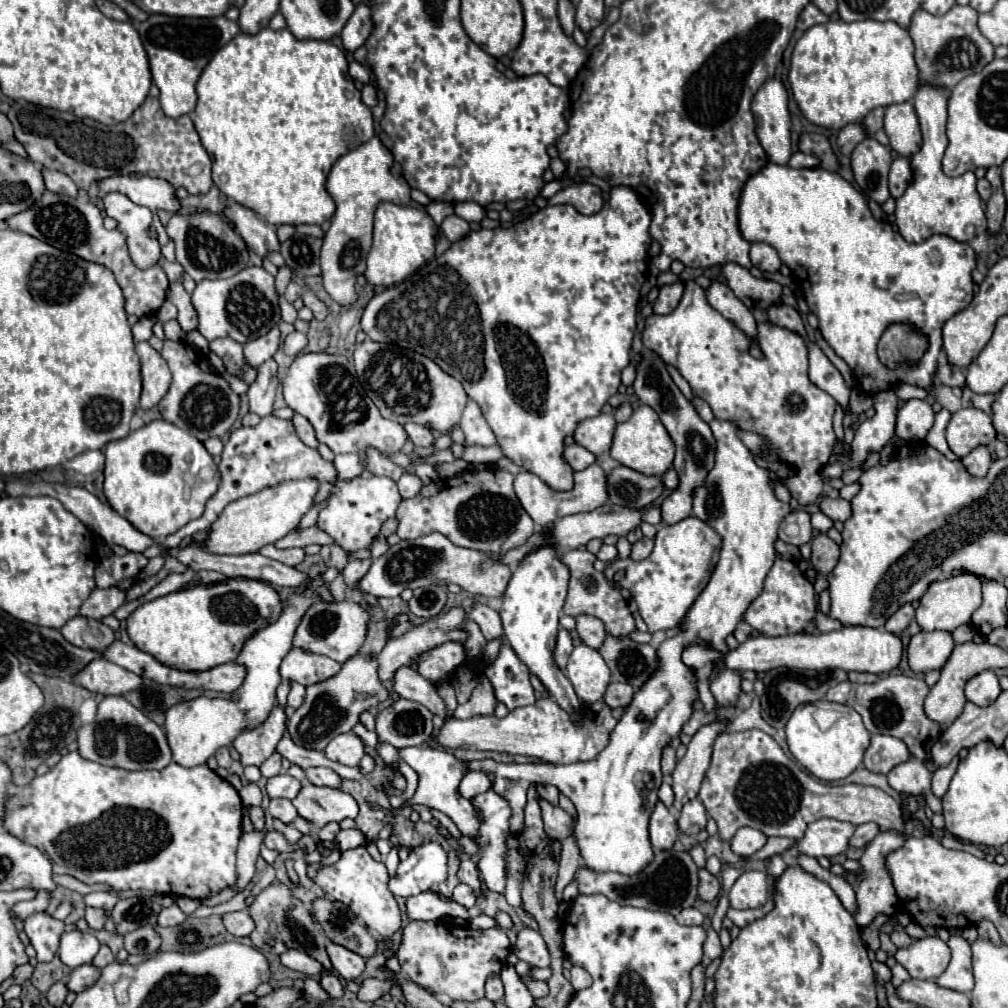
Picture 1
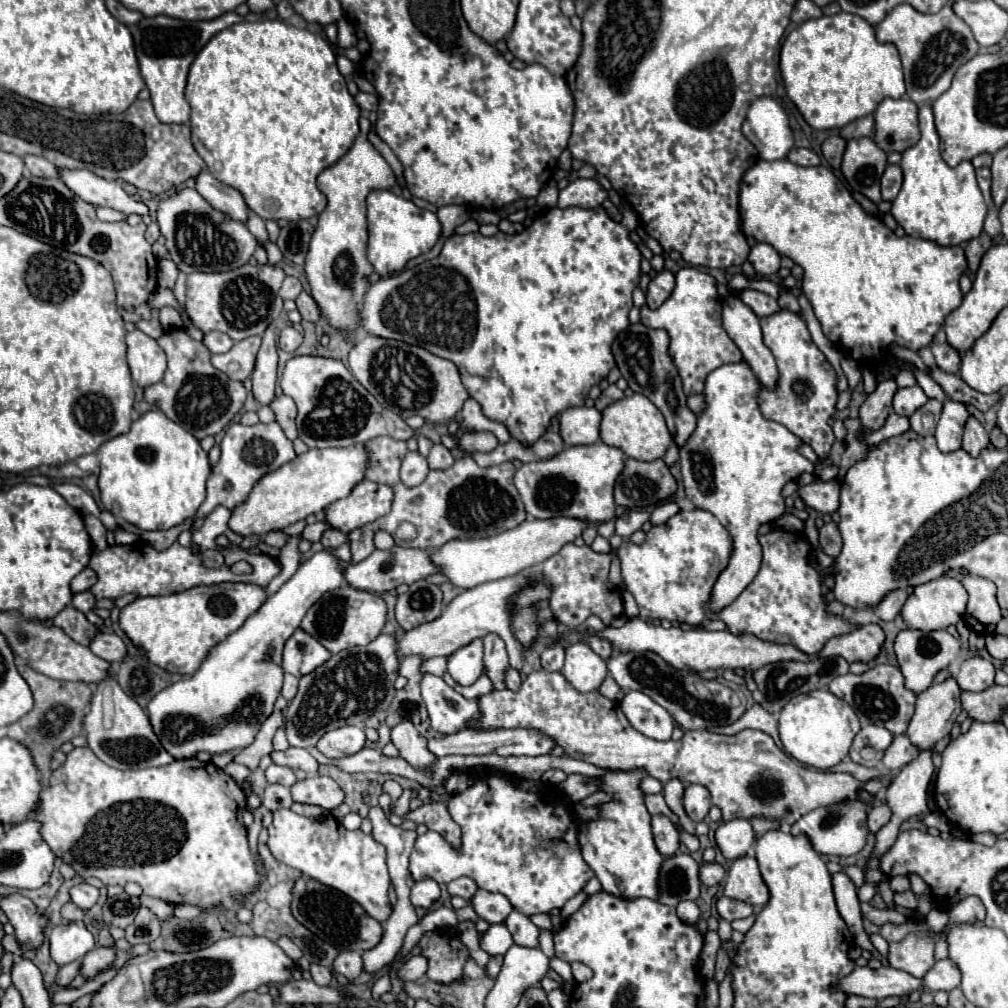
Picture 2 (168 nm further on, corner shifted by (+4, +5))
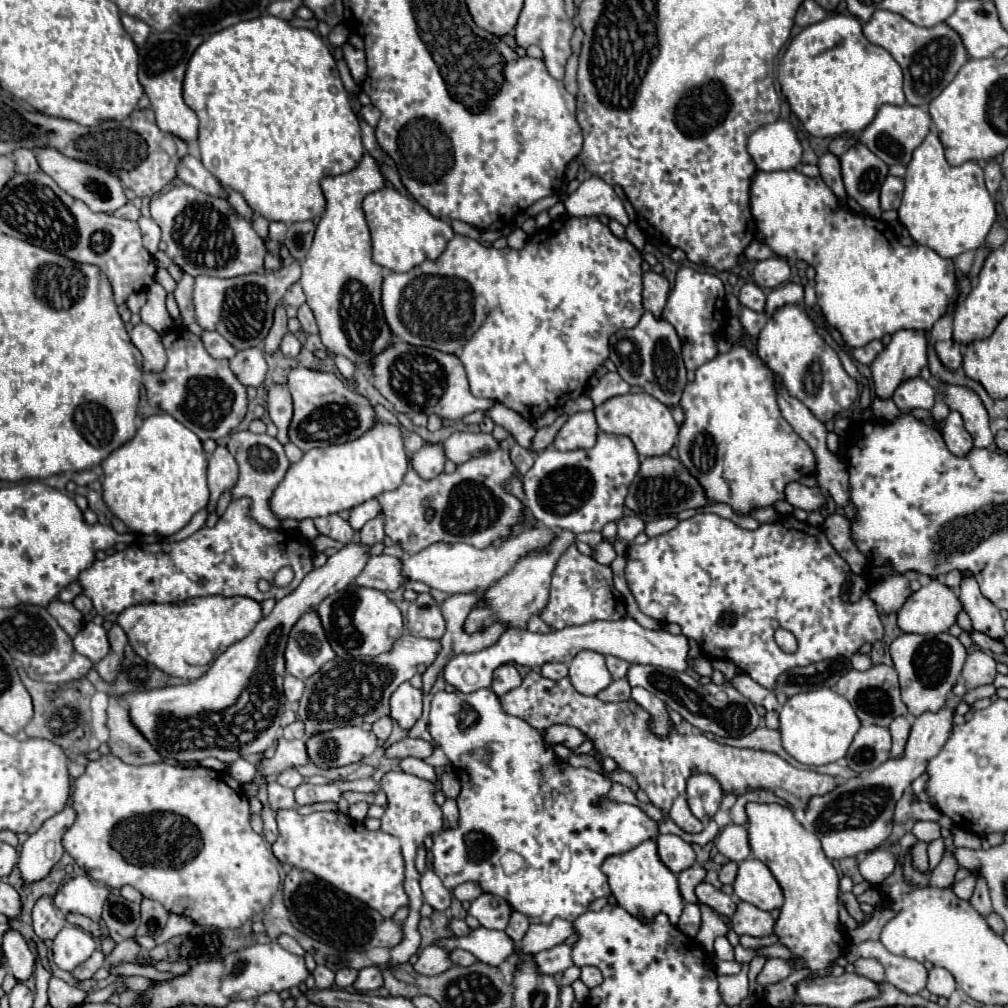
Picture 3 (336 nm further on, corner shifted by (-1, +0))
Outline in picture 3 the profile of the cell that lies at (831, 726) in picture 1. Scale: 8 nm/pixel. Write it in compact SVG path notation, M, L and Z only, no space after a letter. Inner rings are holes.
M831 688L795 694L779 710L779 732L783 738L783 748L795 760L807 766L823 766L841 760L859 726L859 718L855 718L851 704Z

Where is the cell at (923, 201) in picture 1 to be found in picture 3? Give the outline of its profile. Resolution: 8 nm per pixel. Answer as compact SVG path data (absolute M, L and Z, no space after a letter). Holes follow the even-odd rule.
M931 130L913 152L913 160L907 166L899 220L917 244L935 250L943 258L955 258L967 250L977 250L995 222L995 202L985 188L983 170L977 162L951 166L943 156L937 132Z

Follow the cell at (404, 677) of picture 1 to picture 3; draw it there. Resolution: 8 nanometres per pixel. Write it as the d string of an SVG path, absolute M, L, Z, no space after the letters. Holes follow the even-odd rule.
M489 688L471 694L437 692L431 700L429 732L435 744L441 746L451 760L461 780L461 792L457 796L459 824L457 828L441 832L431 848L435 858L431 868L449 890L471 880L477 882L483 892L507 900L511 908L525 914L533 924L551 924L553 918L573 922L593 900L611 896L607 876L601 870L605 858L629 852L641 842L659 836L659 824L649 818L645 810L609 800L611 780L607 774L583 766L575 768L569 762L559 760L555 750L543 742L539 730L525 720L503 712L499 696ZM509 850L515 850L525 858L523 868L511 876L503 872L499 862Z

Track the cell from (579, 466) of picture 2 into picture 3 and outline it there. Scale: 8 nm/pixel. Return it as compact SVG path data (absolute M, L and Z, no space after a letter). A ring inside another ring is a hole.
M597 434L597 442L589 450L561 452L545 448L537 454L533 468L523 476L527 506L535 518L549 528L579 532L601 532L607 522L623 516L627 488L639 472L639 454L627 436Z

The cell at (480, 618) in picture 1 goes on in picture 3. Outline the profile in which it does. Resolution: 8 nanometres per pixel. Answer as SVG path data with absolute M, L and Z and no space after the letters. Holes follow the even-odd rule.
M507 664L507 666L499 666L499 670L495 670L491 690L493 690L497 696L503 696L503 694L507 694L509 690L517 688L519 684L521 684L521 676L519 676L517 668L515 668L513 664Z

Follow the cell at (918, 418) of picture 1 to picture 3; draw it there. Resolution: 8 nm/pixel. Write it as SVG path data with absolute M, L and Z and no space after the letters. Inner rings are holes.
M915 376L897 386L897 390L893 392L893 402L899 410L931 410L935 402L935 388L931 388L929 382L925 382L921 376Z

